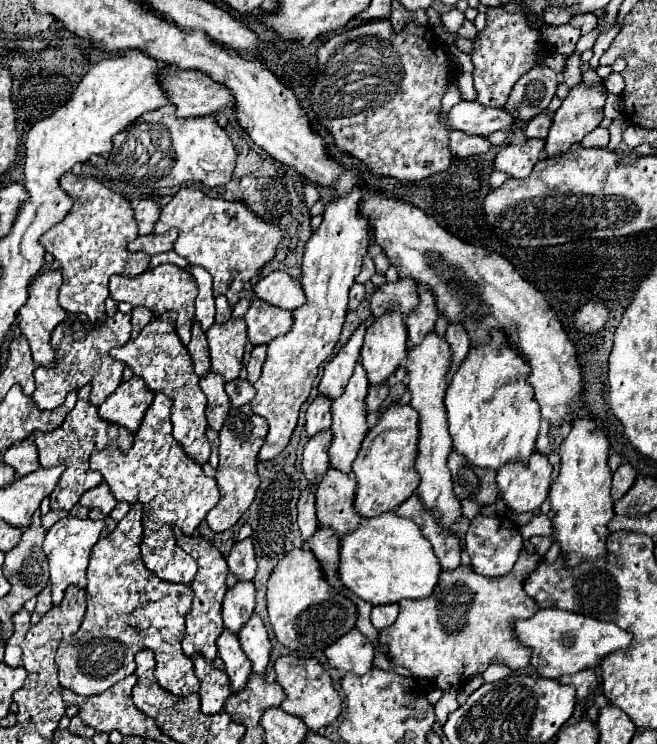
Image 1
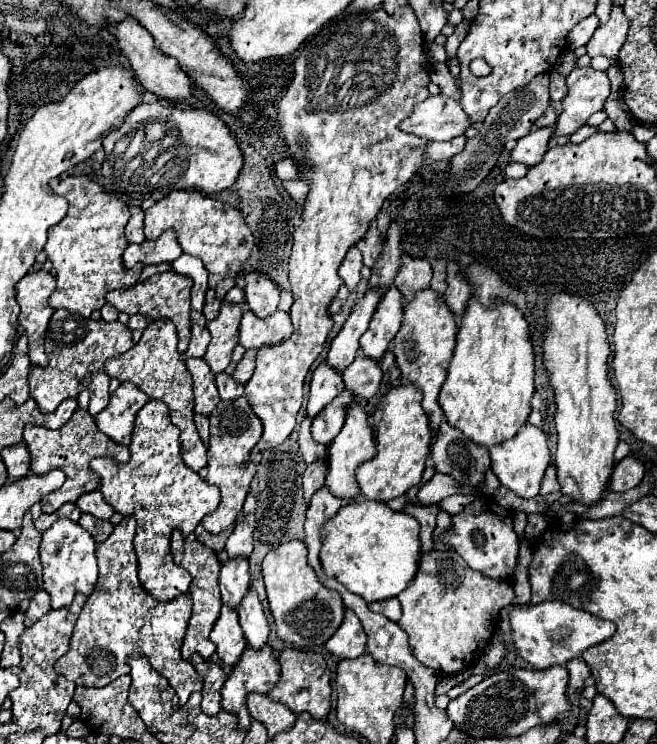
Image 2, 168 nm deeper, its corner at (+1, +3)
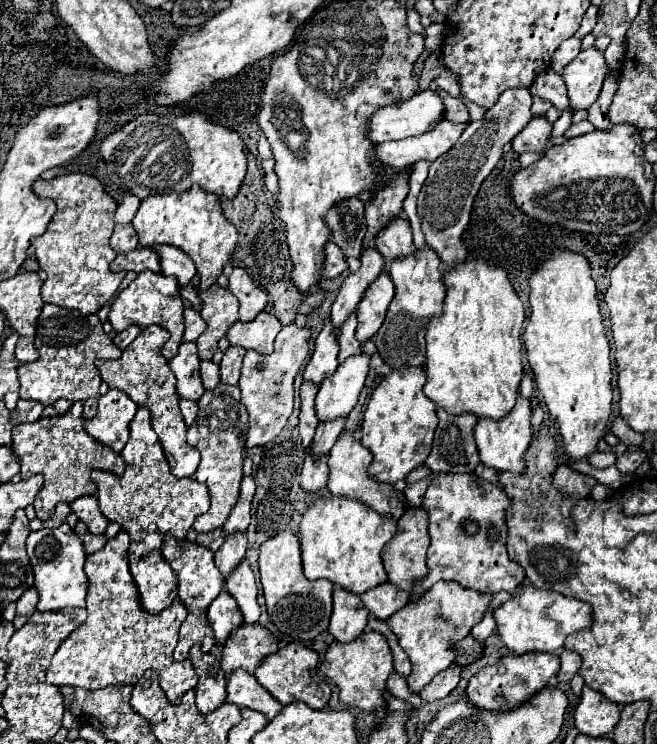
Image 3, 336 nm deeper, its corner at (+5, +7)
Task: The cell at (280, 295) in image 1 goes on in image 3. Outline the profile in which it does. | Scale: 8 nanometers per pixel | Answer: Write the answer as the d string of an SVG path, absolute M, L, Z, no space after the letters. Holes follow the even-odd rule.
M234 267L232 275L228 277L228 289L240 301L240 321L252 321L268 303L266 293L258 285L254 285L250 275L242 267Z

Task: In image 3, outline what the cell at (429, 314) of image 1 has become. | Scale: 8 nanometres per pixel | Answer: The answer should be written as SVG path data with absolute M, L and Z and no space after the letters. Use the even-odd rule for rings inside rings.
M402 215L396 217L394 221L388 221L376 235L376 249L388 259L396 257L406 257L406 253L414 253L416 247L412 243L412 231L408 219Z

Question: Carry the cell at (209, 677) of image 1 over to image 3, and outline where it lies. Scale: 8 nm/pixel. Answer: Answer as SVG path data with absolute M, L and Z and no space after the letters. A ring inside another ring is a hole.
M192 653L190 661L194 663L198 675L196 709L202 713L210 713L226 699L226 675L222 673L220 661L210 653Z

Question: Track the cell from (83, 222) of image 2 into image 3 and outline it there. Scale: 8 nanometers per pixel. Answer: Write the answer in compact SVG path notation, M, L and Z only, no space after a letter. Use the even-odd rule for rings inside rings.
M68 173L50 181L38 179L32 189L38 197L56 203L56 213L48 223L46 233L32 239L38 265L46 273L46 281L42 283L44 303L76 309L82 315L98 313L126 275L110 271L110 263L116 257L108 243L114 231L114 199L102 189L96 177L84 173Z

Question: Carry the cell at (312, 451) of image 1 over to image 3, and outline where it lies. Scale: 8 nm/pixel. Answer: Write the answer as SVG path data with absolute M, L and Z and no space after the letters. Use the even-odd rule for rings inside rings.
M360 353L342 361L332 377L322 381L316 395L316 415L320 421L346 417L358 403L358 395L368 375L370 355Z

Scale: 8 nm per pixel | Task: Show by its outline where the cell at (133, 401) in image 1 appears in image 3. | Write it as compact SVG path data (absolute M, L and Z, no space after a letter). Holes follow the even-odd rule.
M110 389L98 401L98 413L86 421L86 433L98 443L120 453L128 441L128 425L134 419L138 405L118 389Z

